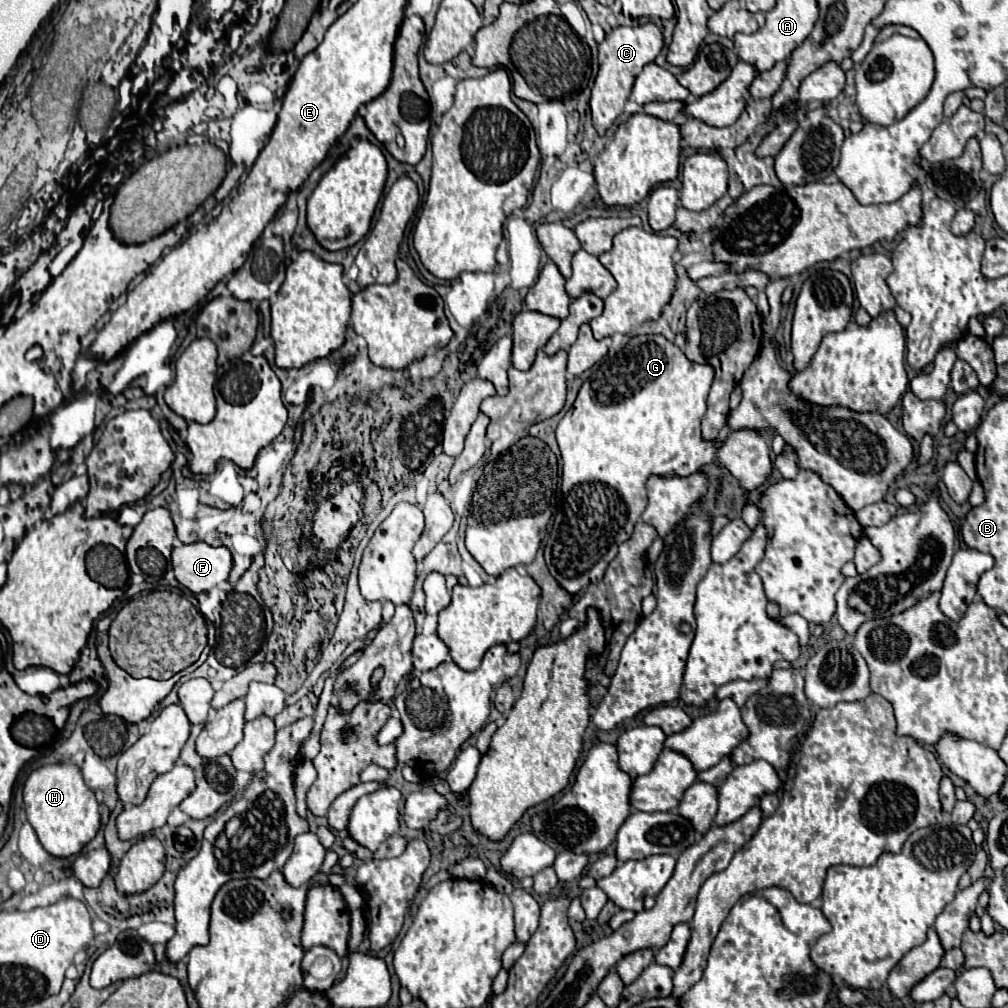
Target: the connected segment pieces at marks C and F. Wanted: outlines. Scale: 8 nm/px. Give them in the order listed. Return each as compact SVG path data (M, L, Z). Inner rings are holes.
M643 23L637 27L617 27L611 33L607 33L603 43L599 43L599 75L591 89L591 101L589 101L593 113L593 125L599 135L605 135L605 131L623 113L635 77L647 63L655 61L661 49L663 49L663 33L655 23Z
M207 543L175 545L173 571L181 585L193 593L205 593L229 579L233 569L231 551L225 545L213 547Z

